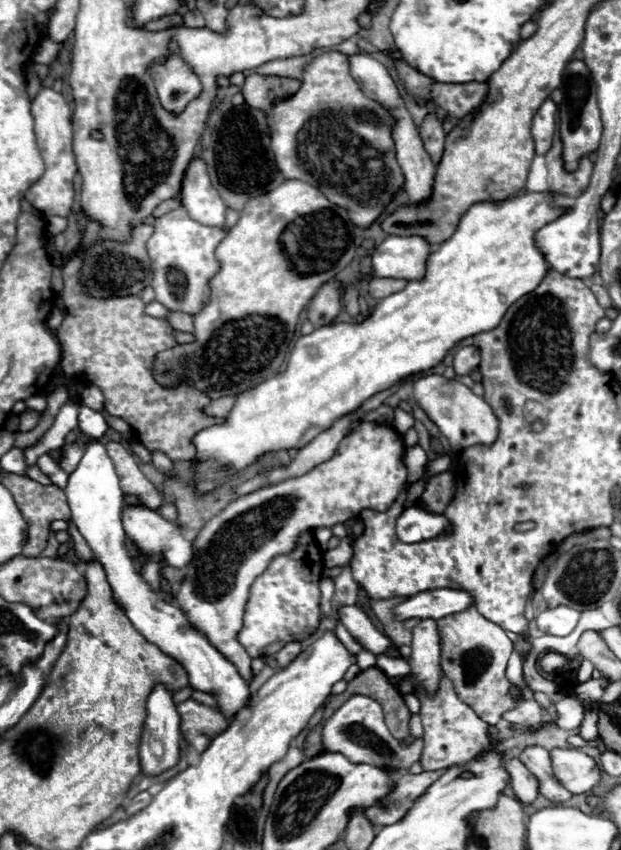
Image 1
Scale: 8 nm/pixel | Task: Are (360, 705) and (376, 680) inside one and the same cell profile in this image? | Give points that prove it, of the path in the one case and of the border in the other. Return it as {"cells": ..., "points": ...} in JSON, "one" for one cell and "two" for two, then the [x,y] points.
{"cells":"two","points":[[323,723],[329,720],[331,715],[349,697],[356,694],[366,695],[381,705],[384,720],[391,735],[402,741]]}

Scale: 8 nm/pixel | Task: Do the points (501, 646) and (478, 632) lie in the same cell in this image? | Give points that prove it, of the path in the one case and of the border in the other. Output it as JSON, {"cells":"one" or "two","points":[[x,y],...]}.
{"cells":"one","points":[[489,640]]}

